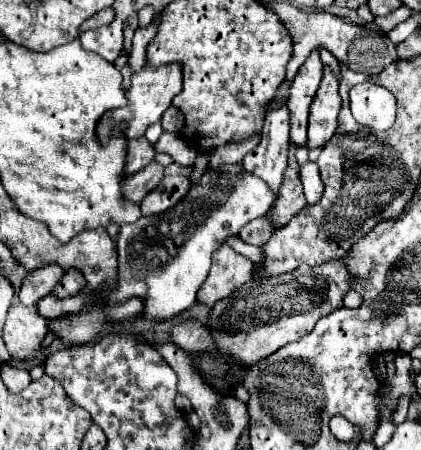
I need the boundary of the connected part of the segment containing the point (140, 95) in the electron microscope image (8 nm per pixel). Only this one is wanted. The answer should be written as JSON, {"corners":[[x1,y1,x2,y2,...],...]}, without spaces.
{"corners":[[173,63,167,66,161,66,161,68,151,68,149,64,143,68,143,72,139,74,133,74,131,78,131,88,127,90,127,100,129,104,121,110,113,110,111,112,111,120,99,120,97,124,97,138,101,142,107,142,107,136,111,132,111,128,119,122,127,122,127,128,125,128,125,138,131,140,131,138,141,138,147,130,147,126,155,124,161,120,163,112,171,106,171,100,181,92,181,65]]}

